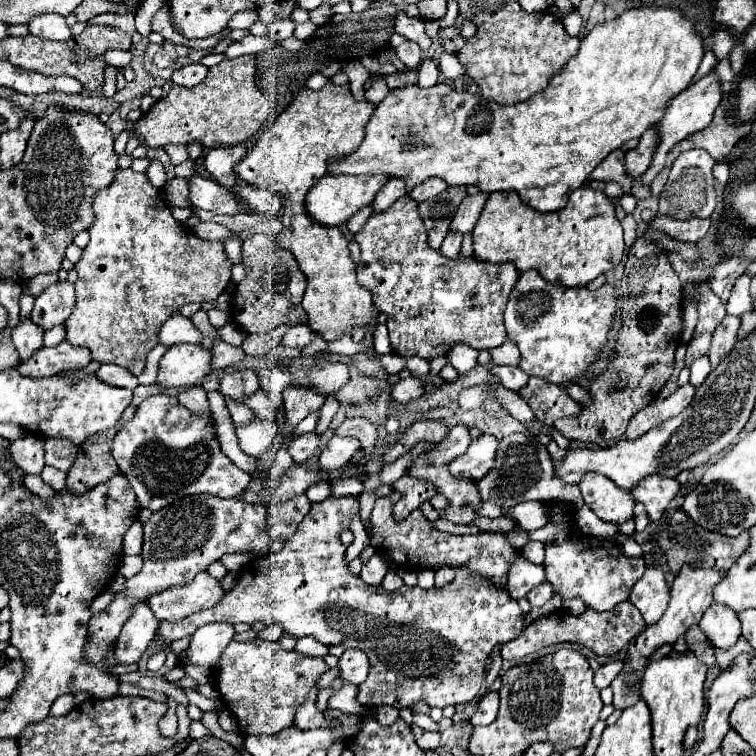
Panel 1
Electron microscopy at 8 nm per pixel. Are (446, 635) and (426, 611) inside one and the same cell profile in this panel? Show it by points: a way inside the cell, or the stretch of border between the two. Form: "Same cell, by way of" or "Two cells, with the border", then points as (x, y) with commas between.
Same cell, by way of (446, 633), (439, 625)

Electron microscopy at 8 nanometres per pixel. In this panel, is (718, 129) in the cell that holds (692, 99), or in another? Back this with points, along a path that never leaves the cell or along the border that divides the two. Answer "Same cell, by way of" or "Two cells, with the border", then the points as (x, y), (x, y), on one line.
Two cells, with the border (668, 155), (679, 142), (686, 140), (690, 135), (702, 131), (702, 129), (710, 125), (718, 105), (723, 101), (723, 96)

